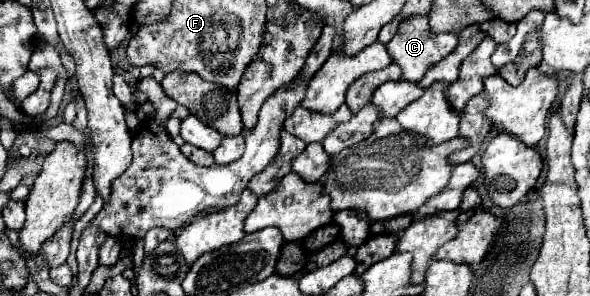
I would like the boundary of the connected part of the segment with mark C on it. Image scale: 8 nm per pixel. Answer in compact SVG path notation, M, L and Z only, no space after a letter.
M414 16L408 20L402 20L394 38L386 44L388 54L392 56L392 62L402 68L402 80L408 82L420 82L424 72L436 64L436 60L442 60L448 56L458 44L458 36L452 32L446 34L432 34L428 28L428 18L426 16Z

